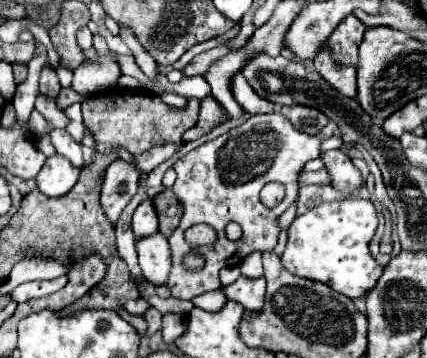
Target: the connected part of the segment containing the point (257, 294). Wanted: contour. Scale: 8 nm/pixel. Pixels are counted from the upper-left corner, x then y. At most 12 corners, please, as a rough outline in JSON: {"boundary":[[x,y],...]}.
{"boundary":[[239,278],[221,288],[245,310],[261,312],[265,280]]}

